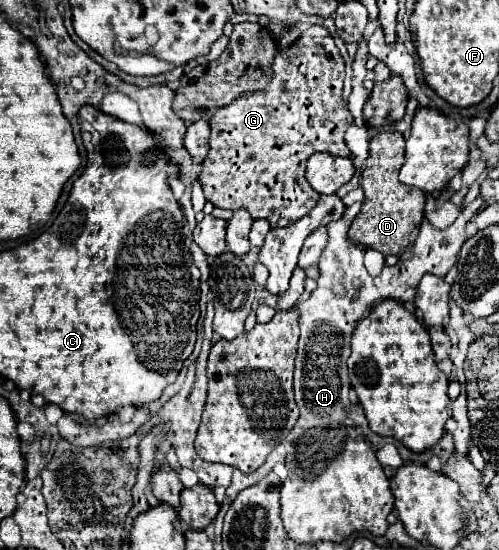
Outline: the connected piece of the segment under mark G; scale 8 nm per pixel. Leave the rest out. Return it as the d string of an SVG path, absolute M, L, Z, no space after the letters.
M306 27L300 39L276 53L272 69L274 79L264 91L238 97L228 107L218 109L210 119L210 151L198 181L214 207L246 209L252 219L268 219L272 227L288 227L306 215L320 197L304 177L308 157L320 151L348 157L344 133L354 123L354 117L342 97L344 59L326 27Z

